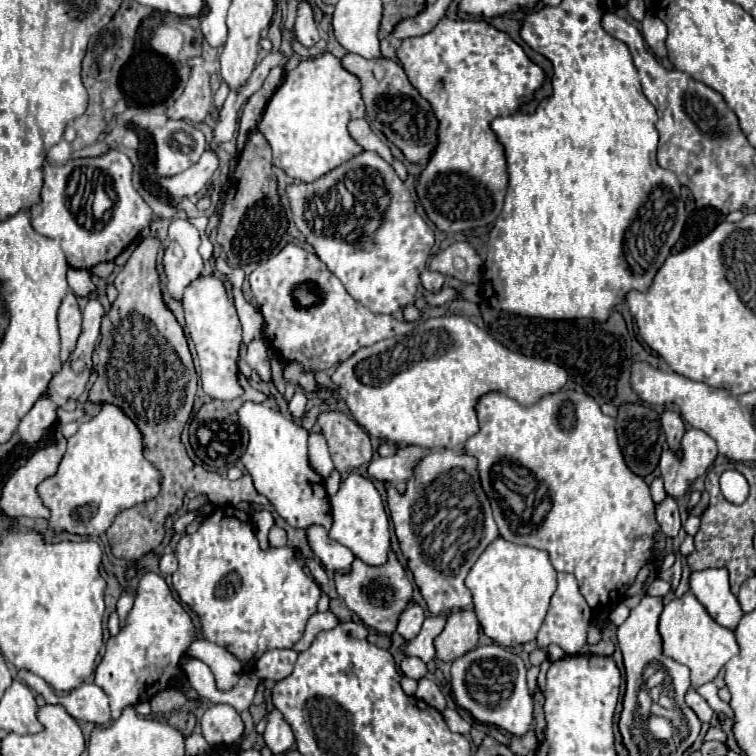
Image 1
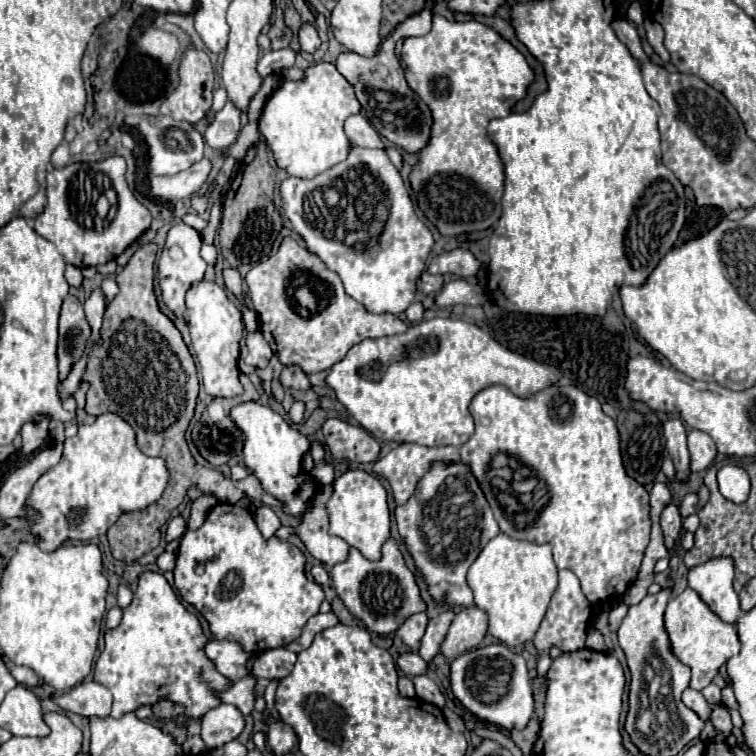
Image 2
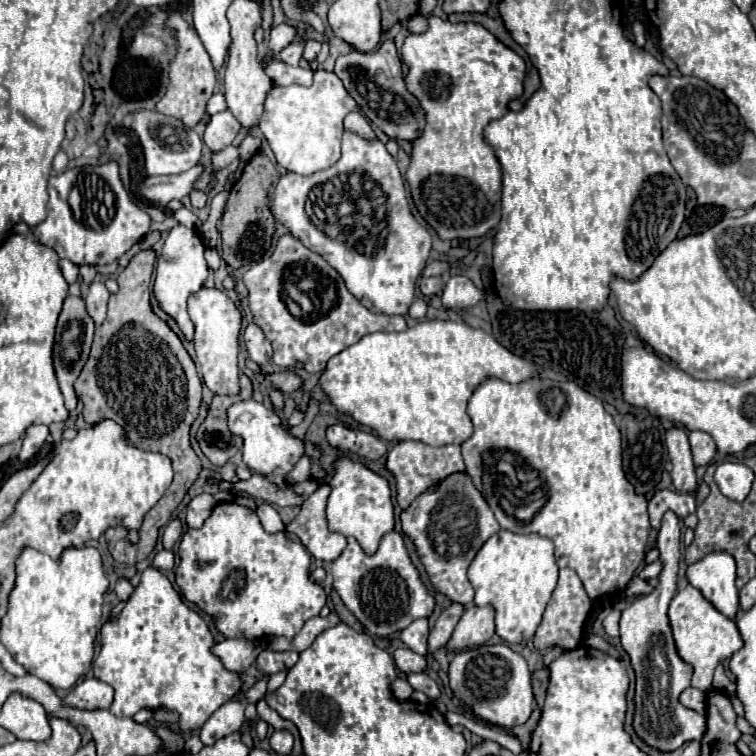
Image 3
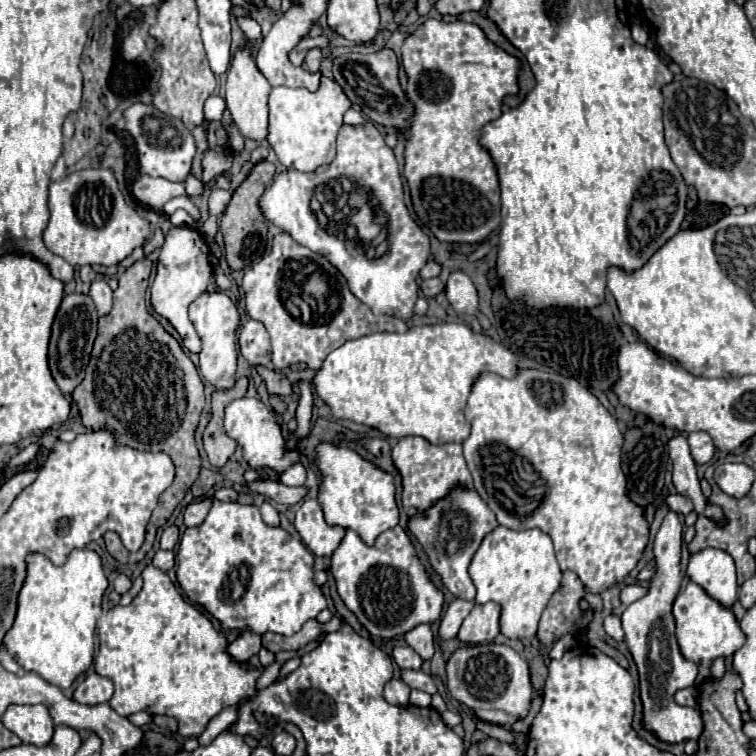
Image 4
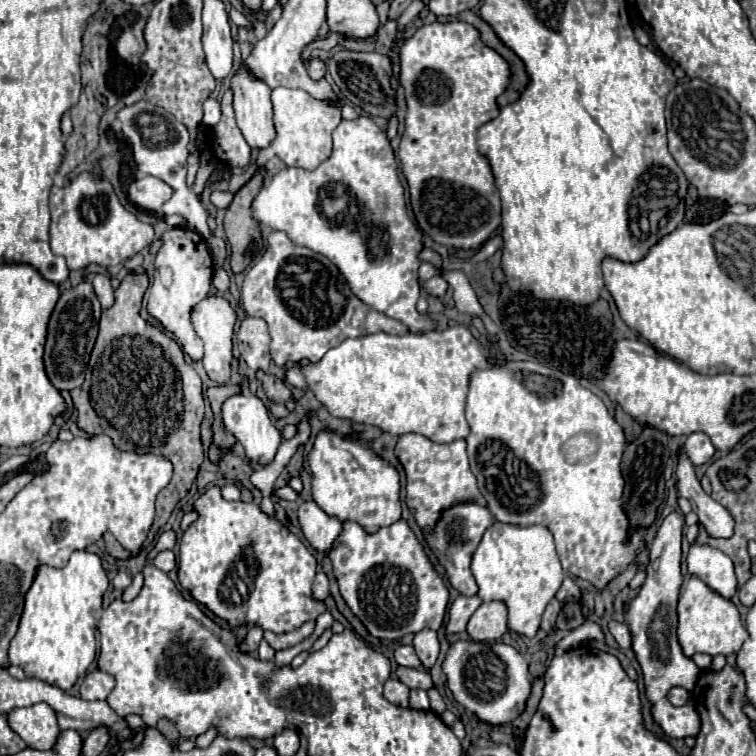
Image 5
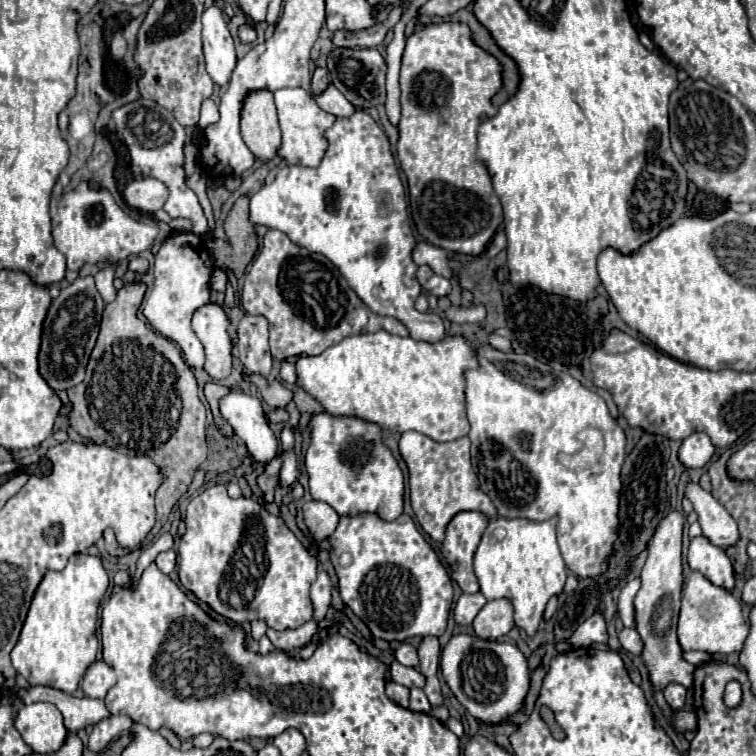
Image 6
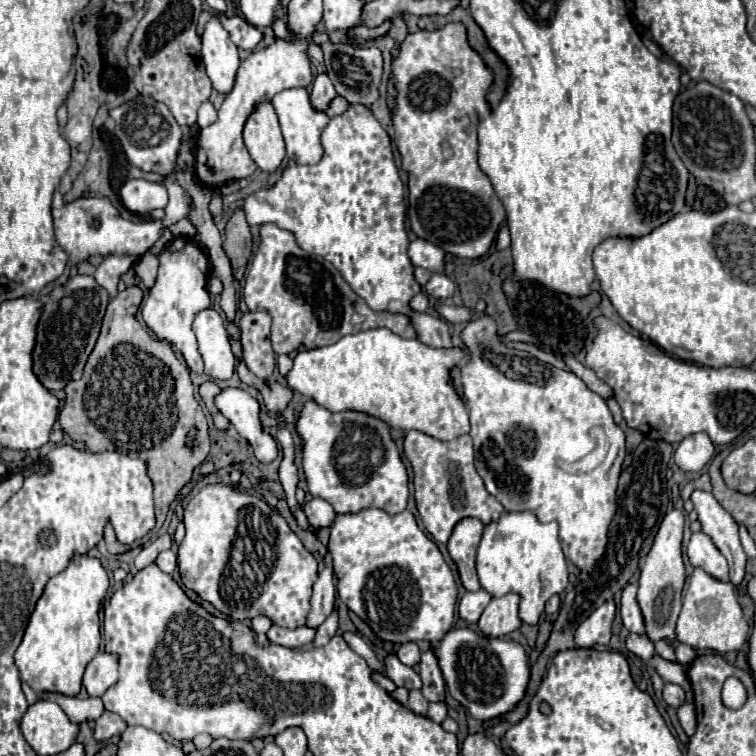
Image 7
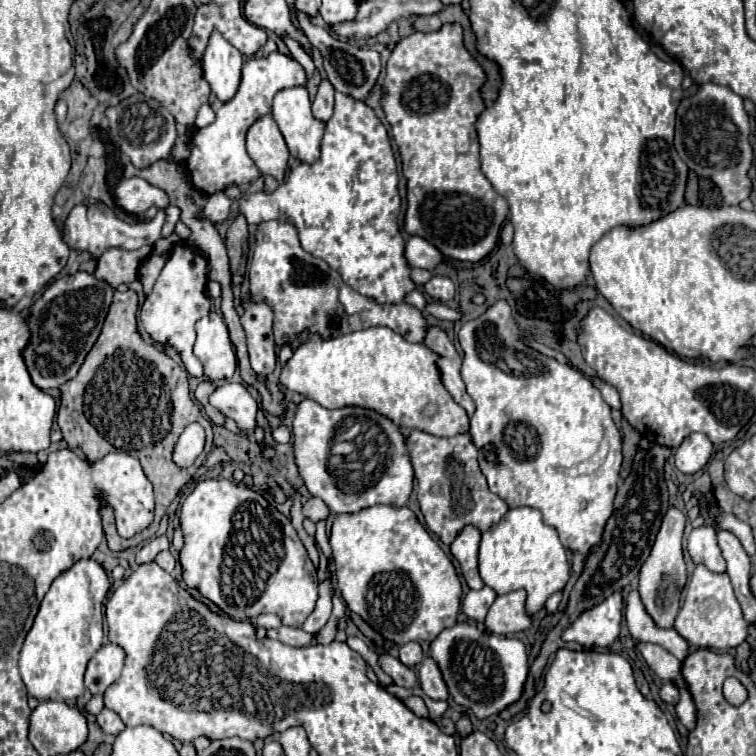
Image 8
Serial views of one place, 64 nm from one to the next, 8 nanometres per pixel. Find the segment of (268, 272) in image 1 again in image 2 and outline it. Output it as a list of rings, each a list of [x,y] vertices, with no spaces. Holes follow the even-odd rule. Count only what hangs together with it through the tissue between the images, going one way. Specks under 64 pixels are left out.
[[[286,238],[278,252],[260,260],[246,274],[246,282],[254,308],[260,316],[260,332],[274,350],[276,358],[284,366],[300,366],[306,374],[330,370],[332,364],[340,362],[352,346],[360,344],[366,338],[394,336],[408,330],[406,322],[398,316],[394,316],[392,320],[392,314],[372,314],[360,302],[348,296],[338,274],[328,270],[316,254],[302,248],[294,238]],[[298,278],[308,278],[308,282],[316,280],[320,284],[314,290],[316,308],[310,316],[302,316],[294,308],[290,288]]]

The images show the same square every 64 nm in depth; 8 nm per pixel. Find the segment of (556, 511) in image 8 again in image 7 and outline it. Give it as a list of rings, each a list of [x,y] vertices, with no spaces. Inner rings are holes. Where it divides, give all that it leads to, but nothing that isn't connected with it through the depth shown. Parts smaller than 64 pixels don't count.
[[[490,316],[468,322],[462,340],[470,348],[468,364],[460,370],[472,424],[474,464],[486,490],[500,500],[506,512],[528,510],[534,512],[540,522],[556,520],[560,524],[560,544],[566,560],[580,572],[592,572],[600,556],[604,556],[608,526],[616,514],[618,476],[626,456],[622,428],[614,422],[604,398],[590,392],[576,374],[544,364],[526,352],[504,348],[498,326]]]

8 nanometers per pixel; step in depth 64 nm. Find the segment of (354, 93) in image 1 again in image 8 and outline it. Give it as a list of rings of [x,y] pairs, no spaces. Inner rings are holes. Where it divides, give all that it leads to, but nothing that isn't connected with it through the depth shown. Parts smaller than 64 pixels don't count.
[[[294,86],[294,88],[286,88],[280,90],[274,96],[274,104],[272,104],[272,116],[288,144],[288,150],[292,150],[292,154],[300,160],[300,162],[316,162],[320,158],[320,140],[324,134],[326,124],[318,118],[314,118],[312,110],[310,110],[310,98],[308,98],[308,90],[304,86]]]

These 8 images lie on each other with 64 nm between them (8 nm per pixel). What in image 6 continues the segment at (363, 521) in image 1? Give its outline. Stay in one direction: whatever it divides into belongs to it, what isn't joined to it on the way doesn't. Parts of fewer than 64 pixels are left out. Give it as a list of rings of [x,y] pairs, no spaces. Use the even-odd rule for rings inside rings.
[[[326,412],[312,418],[312,440],[304,464],[310,476],[310,494],[332,506],[338,516],[376,514],[396,520],[404,508],[404,476],[392,452],[382,444],[380,426],[358,418],[336,418]]]

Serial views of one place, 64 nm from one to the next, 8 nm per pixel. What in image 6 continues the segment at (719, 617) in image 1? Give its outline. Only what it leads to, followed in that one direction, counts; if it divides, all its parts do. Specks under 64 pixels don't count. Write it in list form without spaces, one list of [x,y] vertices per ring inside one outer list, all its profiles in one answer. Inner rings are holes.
[[[698,536],[690,542],[688,564],[692,570],[698,570],[708,580],[712,580],[712,584],[716,584],[720,588],[728,588],[728,592],[734,590],[736,576],[734,576],[732,562],[726,556],[726,552],[722,548],[716,548],[714,544],[710,544],[708,538]]]

